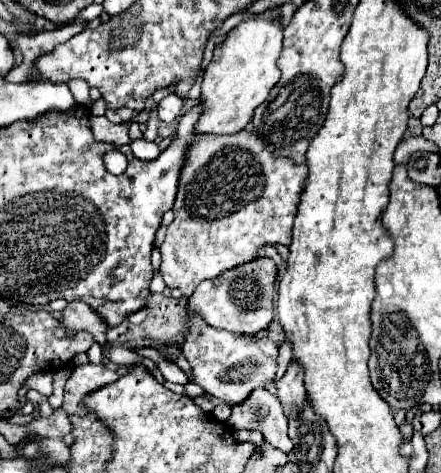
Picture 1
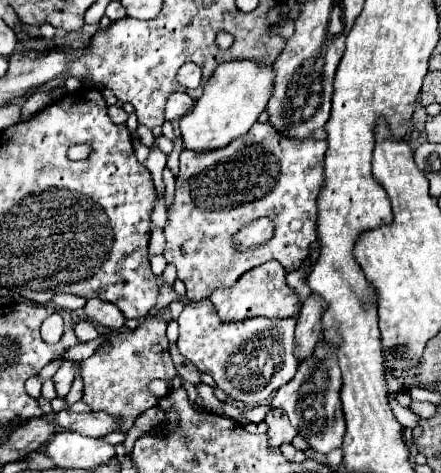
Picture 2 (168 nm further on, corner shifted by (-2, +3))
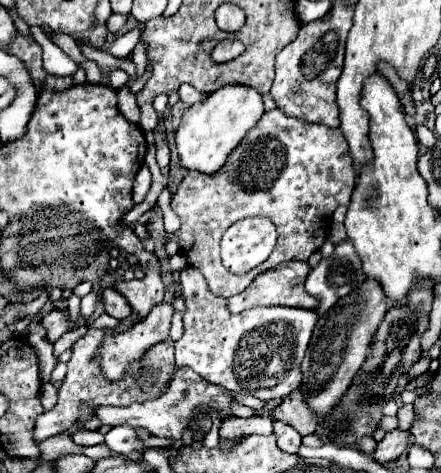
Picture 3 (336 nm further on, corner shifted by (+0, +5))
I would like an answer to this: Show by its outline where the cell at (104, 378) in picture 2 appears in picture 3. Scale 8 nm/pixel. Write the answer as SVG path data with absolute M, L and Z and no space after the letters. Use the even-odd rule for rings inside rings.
M157 304L147 318L143 318L141 322L137 322L131 330L127 332L115 332L111 328L105 328L105 336L103 336L103 342L99 346L99 368L101 368L101 374L111 380L111 382L119 382L127 376L127 368L133 364L133 362L139 362L143 360L143 356L147 354L147 350L151 346L155 346L157 342L163 342L165 338L169 338L169 326L171 326L171 316L173 316L173 306L171 304Z

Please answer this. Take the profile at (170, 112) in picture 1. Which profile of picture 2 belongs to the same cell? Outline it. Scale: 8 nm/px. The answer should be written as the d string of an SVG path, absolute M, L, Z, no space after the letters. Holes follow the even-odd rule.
M181 92L171 94L171 98L167 102L167 110L165 110L165 120L175 120L175 118L185 116L193 104L195 104L195 100L191 100L187 94L181 94Z

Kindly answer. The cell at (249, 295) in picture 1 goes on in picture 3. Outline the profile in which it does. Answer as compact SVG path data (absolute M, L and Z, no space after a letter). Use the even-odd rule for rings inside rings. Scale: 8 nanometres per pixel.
M287 262L287 264L279 264L267 272L261 272L247 290L229 296L227 298L227 310L231 314L239 314L243 310L251 310L257 306L291 306L291 308L315 308L317 300L313 300L307 292L305 292L305 278L309 274L309 264L307 262Z

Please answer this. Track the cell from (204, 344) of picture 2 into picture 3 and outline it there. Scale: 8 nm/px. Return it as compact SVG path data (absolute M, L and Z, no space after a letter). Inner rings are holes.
M193 268L181 270L181 292L185 298L185 314L183 314L183 336L175 342L175 362L177 366L189 366L205 380L223 386L225 390L251 394L259 400L279 400L301 384L301 360L305 356L305 348L309 344L313 326L317 322L317 314L313 310L301 308L251 308L241 314L229 314L225 310L225 298L217 298L207 290L207 284L199 272Z

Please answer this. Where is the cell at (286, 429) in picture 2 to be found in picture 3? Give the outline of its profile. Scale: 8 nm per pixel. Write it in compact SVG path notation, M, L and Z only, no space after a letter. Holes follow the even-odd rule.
M297 390L291 392L289 396L285 396L281 400L281 404L271 410L271 418L291 424L301 436L311 432L307 424L313 424L313 432L317 428L317 420L313 420L313 416L309 416L309 412L305 412L305 402L301 400L301 392L297 392Z

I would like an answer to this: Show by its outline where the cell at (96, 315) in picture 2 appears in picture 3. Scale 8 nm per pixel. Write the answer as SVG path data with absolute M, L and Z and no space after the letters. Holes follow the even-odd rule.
M105 288L103 294L101 294L101 298L103 298L105 312L107 312L109 316L113 316L113 318L117 318L117 320L125 320L125 318L131 316L133 310L129 308L127 300L125 300L119 292L115 292L113 288Z

